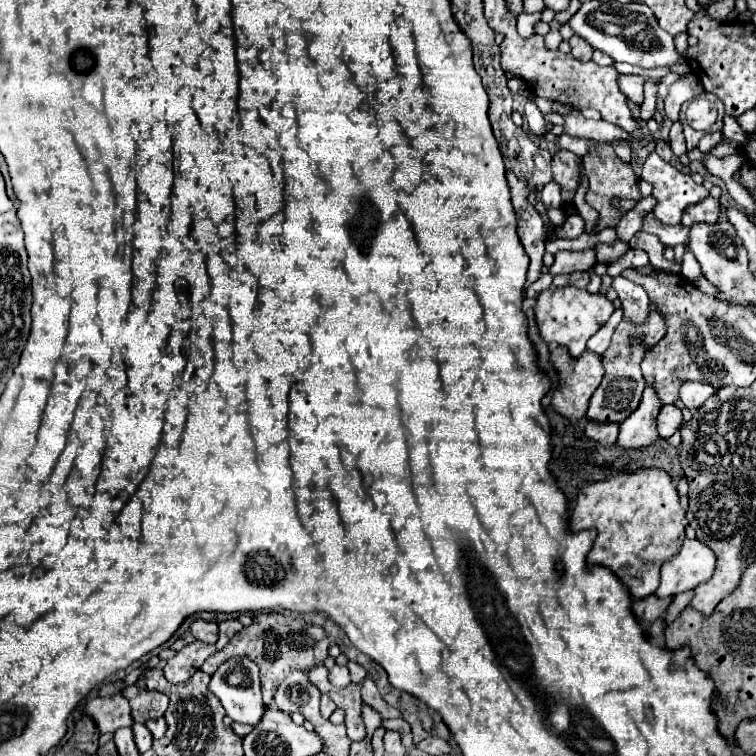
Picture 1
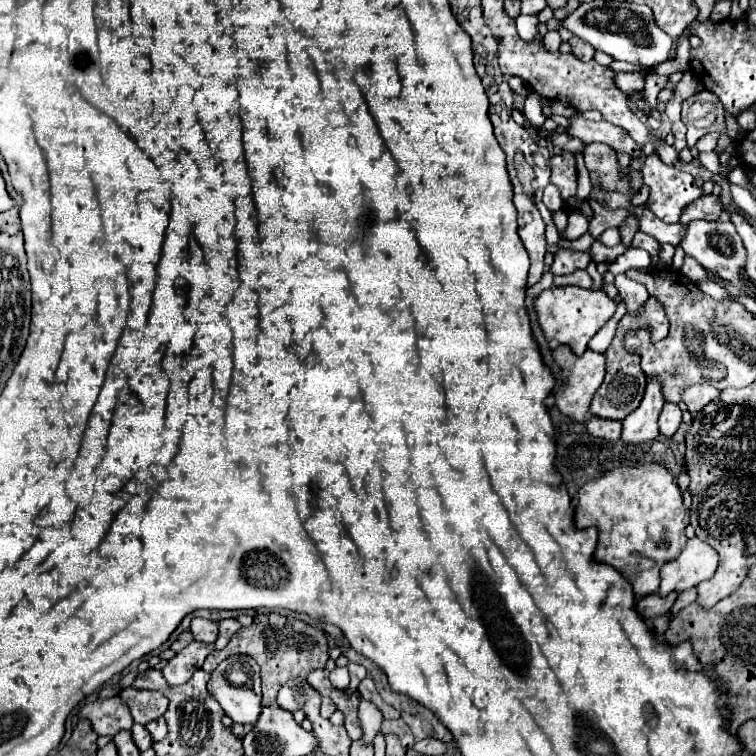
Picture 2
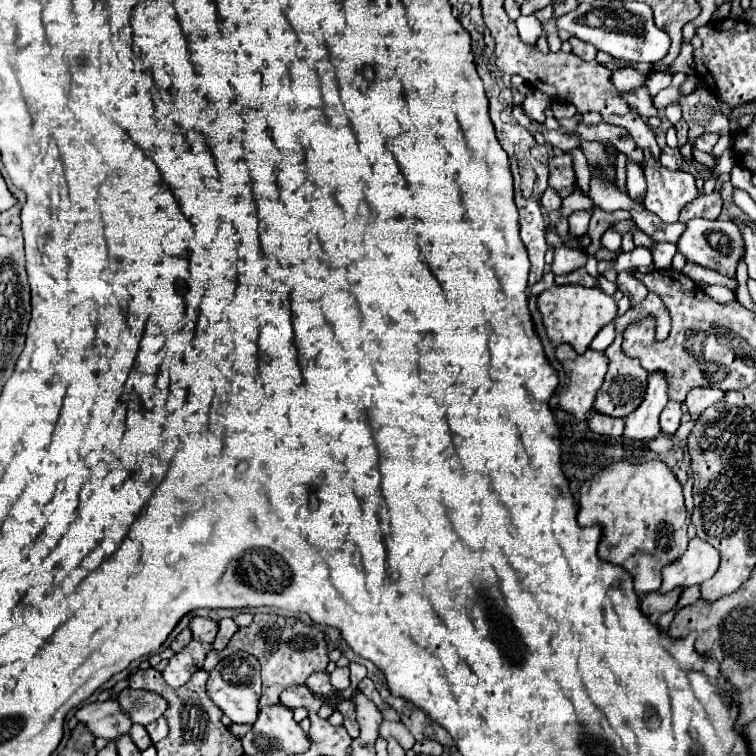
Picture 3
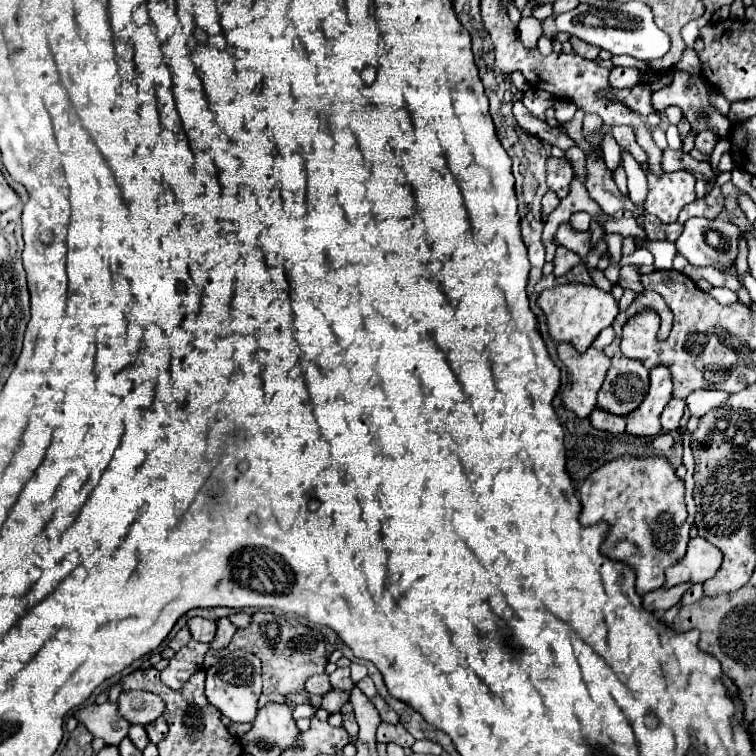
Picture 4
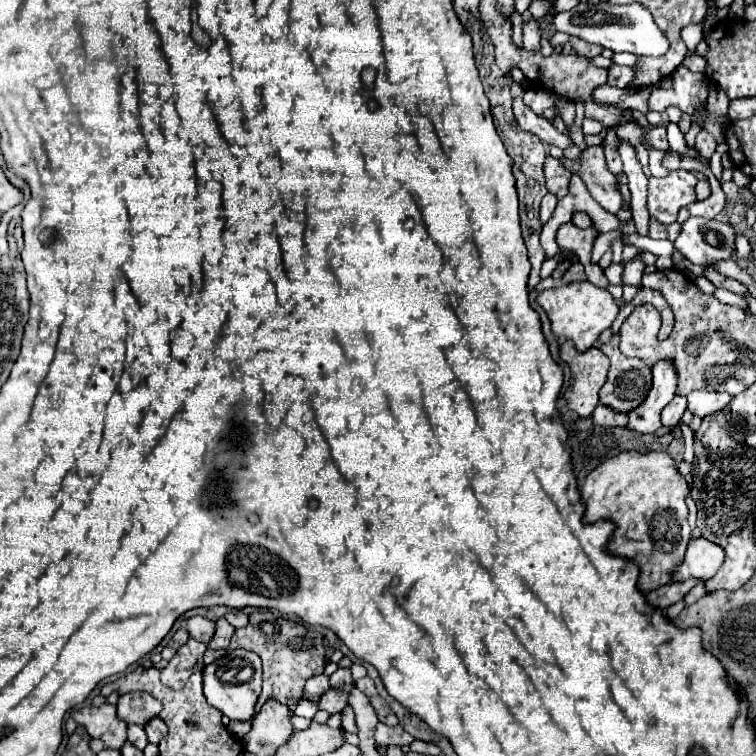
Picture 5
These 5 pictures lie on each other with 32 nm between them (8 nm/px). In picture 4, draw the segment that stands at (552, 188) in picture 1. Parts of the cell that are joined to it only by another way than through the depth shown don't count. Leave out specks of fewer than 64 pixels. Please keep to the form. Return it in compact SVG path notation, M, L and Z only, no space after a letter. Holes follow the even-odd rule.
M546 192L544 198L542 198L542 220L548 218L548 214L558 206L558 196L554 192Z

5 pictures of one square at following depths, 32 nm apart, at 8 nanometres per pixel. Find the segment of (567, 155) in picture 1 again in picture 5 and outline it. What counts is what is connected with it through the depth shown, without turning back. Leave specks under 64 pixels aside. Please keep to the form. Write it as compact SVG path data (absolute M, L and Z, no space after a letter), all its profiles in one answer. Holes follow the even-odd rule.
M548 156L544 162L544 176L546 176L548 192L552 192L556 198L564 198L568 192L568 182L572 174L562 166L562 162Z

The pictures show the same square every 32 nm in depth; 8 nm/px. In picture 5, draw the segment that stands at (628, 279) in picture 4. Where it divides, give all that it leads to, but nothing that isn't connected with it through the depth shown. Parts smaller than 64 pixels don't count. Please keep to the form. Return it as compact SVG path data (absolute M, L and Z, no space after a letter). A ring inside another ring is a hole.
M636 258L632 262L626 262L624 264L624 284L638 286L640 280L642 280L642 276L644 276L644 268L646 268L646 264L644 264L642 258Z

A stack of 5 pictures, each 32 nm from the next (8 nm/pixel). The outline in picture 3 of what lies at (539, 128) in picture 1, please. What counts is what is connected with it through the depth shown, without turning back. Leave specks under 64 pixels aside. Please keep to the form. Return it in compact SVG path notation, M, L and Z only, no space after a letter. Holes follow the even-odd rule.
M532 88L528 94L526 94L526 100L524 100L524 110L526 114L536 120L536 122L544 122L544 110L550 108L552 104L552 98L550 96L544 96L544 92L536 92L536 88Z

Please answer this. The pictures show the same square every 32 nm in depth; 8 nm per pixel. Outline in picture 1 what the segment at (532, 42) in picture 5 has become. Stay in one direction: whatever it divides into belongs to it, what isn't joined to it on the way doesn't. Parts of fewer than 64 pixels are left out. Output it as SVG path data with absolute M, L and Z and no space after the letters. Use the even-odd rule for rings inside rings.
M536 12L536 14L520 14L518 16L518 34L522 36L522 38L530 38L530 36L534 36L536 32L534 32L534 26L536 26L536 22L538 22L538 18L541 17L542 12Z

